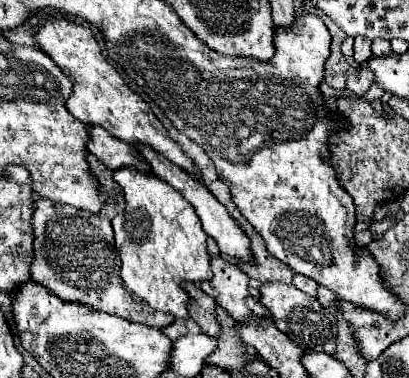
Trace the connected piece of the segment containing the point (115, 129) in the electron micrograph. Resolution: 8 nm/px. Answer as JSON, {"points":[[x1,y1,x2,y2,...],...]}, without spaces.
{"points":[[47,19,39,29,37,29,37,41,39,49,47,53,73,81,73,95,67,99,65,107,69,109,71,115,75,115,79,121,85,125,99,125,105,131,109,131,113,137,133,145,133,143,149,143,149,147,157,149,161,155,169,157,171,163,193,175,193,179,203,181,201,171,185,151,177,147,169,139,169,133,165,127,161,127,161,121,155,119,151,107,123,81,119,71,101,55,99,43,93,37,89,27,75,25,65,19]]}

